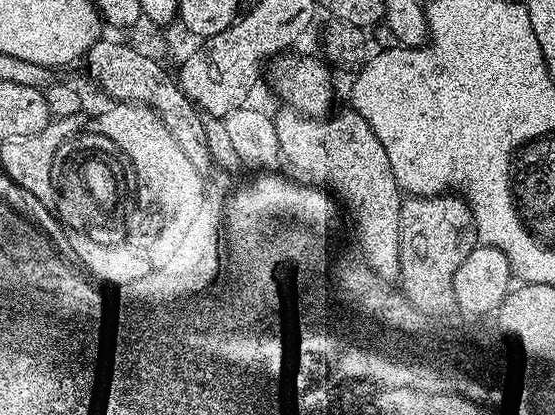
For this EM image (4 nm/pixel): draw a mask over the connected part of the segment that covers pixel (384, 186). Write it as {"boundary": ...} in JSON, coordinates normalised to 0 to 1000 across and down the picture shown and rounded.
{"boundary":[[[523,263],[508,265],[494,270],[492,284],[505,340],[508,390],[519,402],[515,410],[542,441],[593,460],[614,492],[616,506],[632,516],[632,537],[640,545],[638,583],[654,605],[658,629],[670,643],[672,655],[695,675],[717,675],[719,506],[728,472],[721,463],[717,436],[708,427],[708,398],[701,398],[694,349],[679,340],[679,320],[672,320],[672,311],[665,311],[665,296],[631,263],[611,270],[605,265],[587,282],[562,282]]]}

